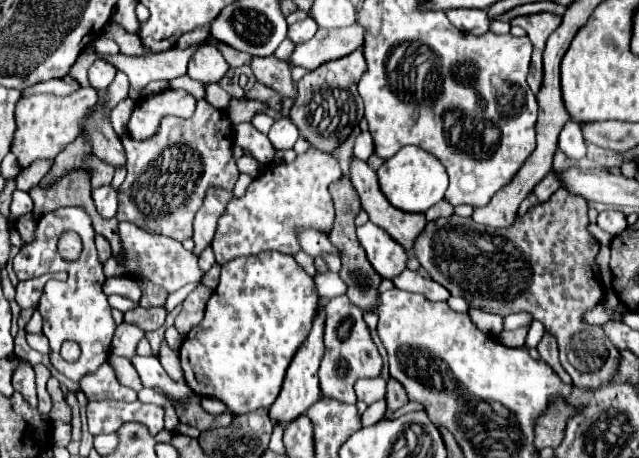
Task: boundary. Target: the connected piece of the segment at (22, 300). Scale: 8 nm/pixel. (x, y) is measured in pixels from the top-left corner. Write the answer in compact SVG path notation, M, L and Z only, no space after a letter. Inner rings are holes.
M48 273L48 275L40 275L28 281L20 281L16 285L16 301L22 309L34 309L38 307L38 301L42 297L42 289L46 285L46 281L54 279L54 277L66 277L64 273Z

